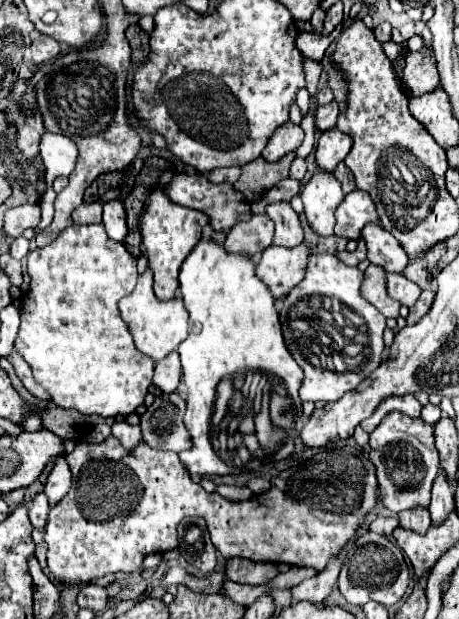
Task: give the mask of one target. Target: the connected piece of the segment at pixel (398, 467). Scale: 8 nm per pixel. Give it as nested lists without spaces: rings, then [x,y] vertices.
[[[392,411],[370,433],[370,447],[370,461],[376,467],[380,483],[380,501],[384,503],[384,507],[392,513],[400,513],[414,507],[428,507],[432,481],[440,471],[432,425],[424,423],[420,417],[412,419],[404,413]]]

